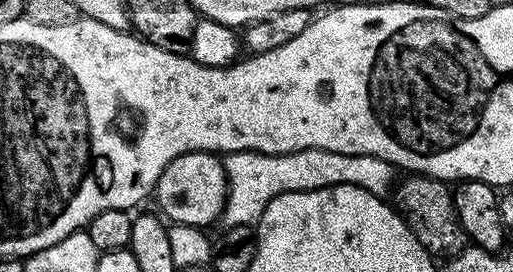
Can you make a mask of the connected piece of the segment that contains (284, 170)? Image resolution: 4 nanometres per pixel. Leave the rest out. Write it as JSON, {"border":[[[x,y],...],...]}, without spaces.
{"border":[[[231,151],[225,156],[224,162],[228,190],[221,222],[226,227],[257,224],[267,205],[284,193],[315,191],[347,183],[382,197],[387,194],[385,191],[390,186],[395,186],[394,164],[371,155],[345,155],[331,151],[293,151],[290,155],[265,155],[259,151]]]}

